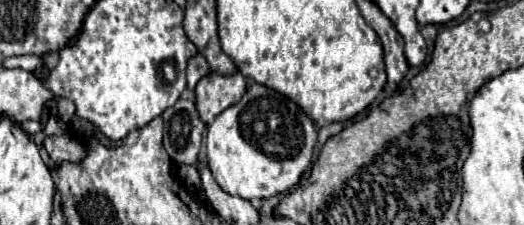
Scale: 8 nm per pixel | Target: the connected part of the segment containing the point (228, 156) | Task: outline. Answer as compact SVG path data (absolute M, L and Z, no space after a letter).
M251 84L243 98L221 112L209 126L207 160L217 184L245 200L269 198L293 188L311 164L317 140L315 122L283 94Z

